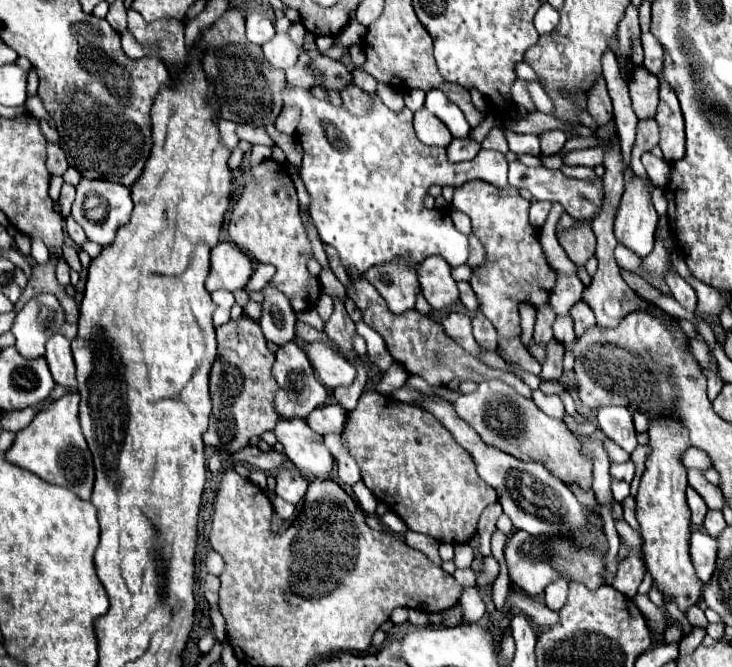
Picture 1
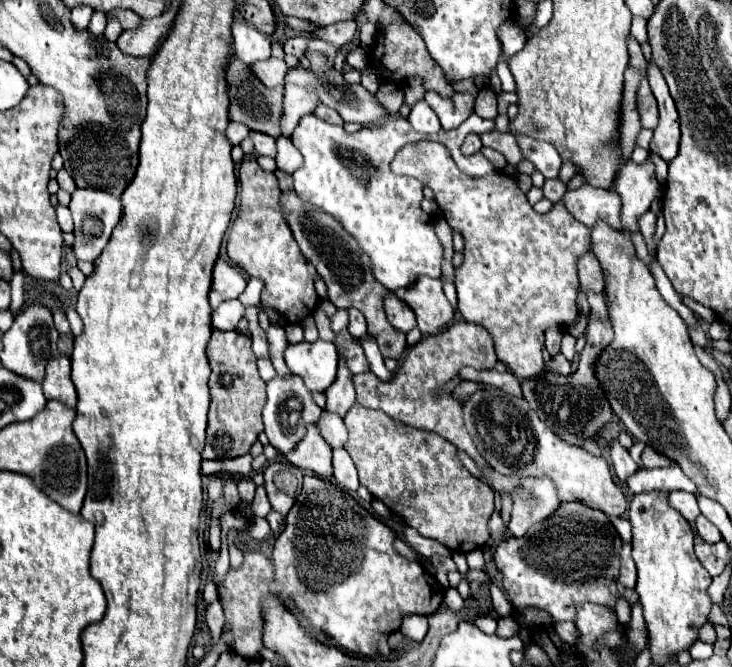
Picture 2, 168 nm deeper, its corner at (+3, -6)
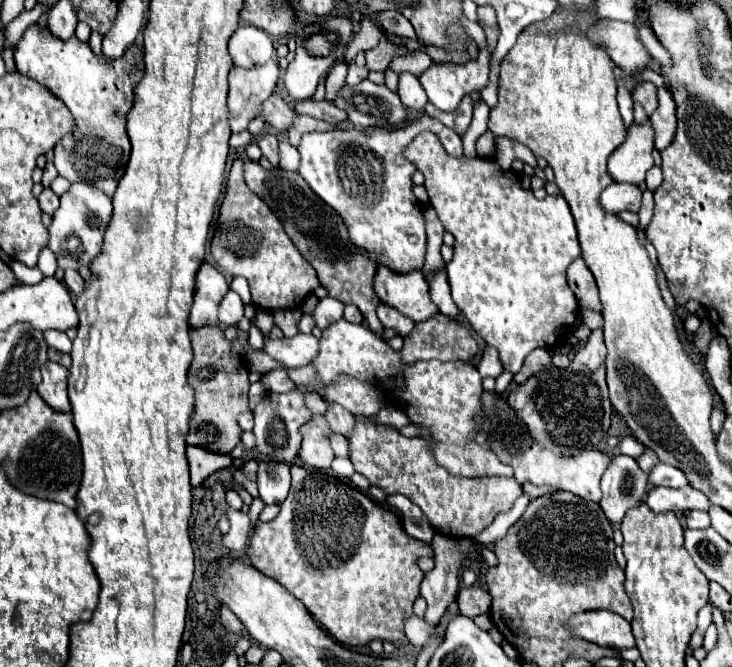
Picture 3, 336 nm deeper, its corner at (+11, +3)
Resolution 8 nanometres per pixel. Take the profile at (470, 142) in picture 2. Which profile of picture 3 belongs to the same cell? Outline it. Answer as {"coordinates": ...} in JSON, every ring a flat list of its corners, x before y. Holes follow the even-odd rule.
{"coordinates":[[464,97,460,107,456,111,450,111,450,113,436,111,436,107,432,107,432,103,428,103,426,113,436,115,436,119,440,119,446,127,456,131,458,135,464,135,470,127,470,121,472,121,472,101,470,101,470,97]]}

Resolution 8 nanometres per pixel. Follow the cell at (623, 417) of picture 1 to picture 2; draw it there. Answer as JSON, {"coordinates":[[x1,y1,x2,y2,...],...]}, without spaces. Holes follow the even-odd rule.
{"coordinates":[[618,442,612,444,612,448,610,448,610,458,612,458,614,472,616,472,616,476,618,476,620,482,628,480,628,476,632,476,632,474,638,470,638,464,630,458,628,450,622,448]]}

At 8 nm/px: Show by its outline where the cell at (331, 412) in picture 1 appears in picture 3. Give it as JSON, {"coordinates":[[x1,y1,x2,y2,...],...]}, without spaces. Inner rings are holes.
{"coordinates":[[332,433,330,435,330,443,332,443,332,449,336,455,342,455,342,457,348,457,348,441,344,435,338,435,338,433]]}

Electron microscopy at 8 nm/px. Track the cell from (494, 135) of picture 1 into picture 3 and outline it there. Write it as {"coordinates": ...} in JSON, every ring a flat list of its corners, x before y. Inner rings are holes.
{"coordinates":[[486,131,478,141,476,141,476,151,478,157,492,157,494,155,494,135,490,131]]}

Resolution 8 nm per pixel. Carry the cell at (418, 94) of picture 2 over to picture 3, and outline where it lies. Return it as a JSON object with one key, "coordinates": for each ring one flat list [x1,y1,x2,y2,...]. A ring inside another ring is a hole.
{"coordinates":[[414,51,410,55,402,55,402,57,394,57,390,63,390,69,400,75,400,73,412,73,416,77,420,77,420,73,424,69,428,69,432,65,432,59,422,53,422,51]]}

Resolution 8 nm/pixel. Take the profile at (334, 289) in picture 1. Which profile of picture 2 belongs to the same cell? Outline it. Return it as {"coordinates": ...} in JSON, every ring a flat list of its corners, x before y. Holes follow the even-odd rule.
{"coordinates":[[336,310,336,314,330,318,330,328,334,334,340,334,340,330,346,330,348,326,348,310]]}

